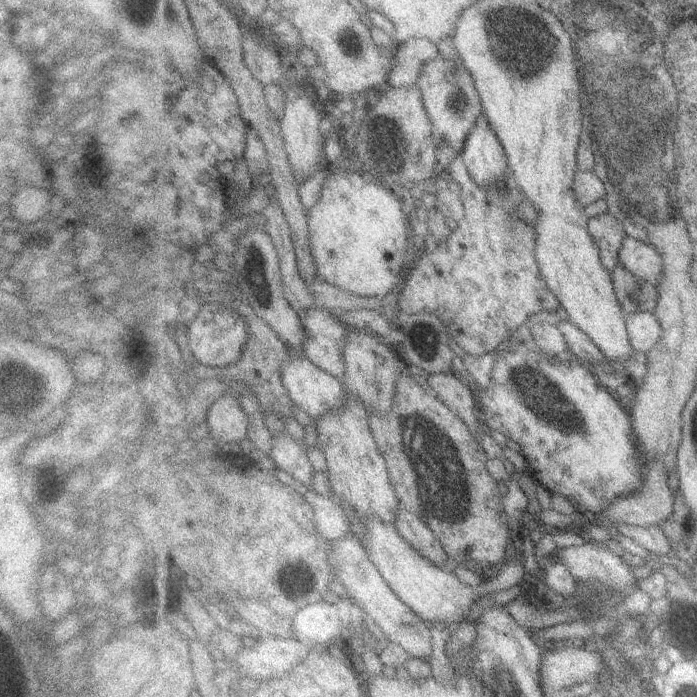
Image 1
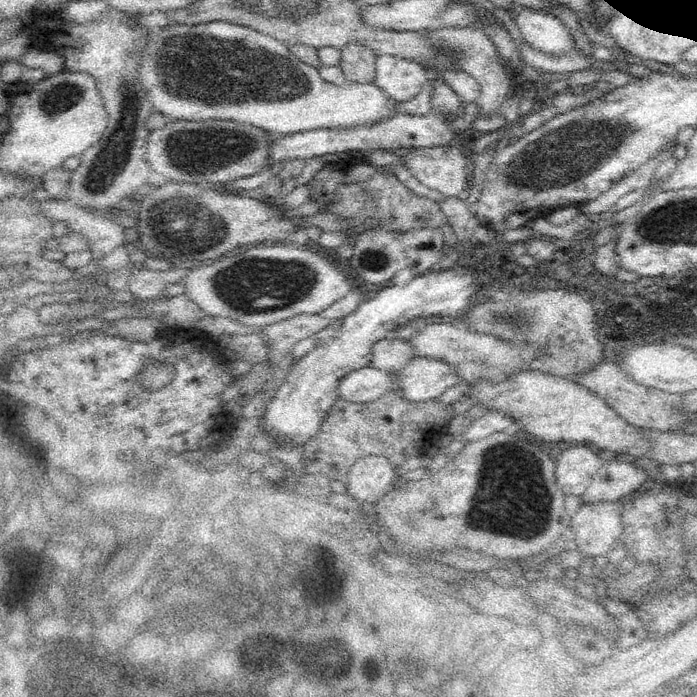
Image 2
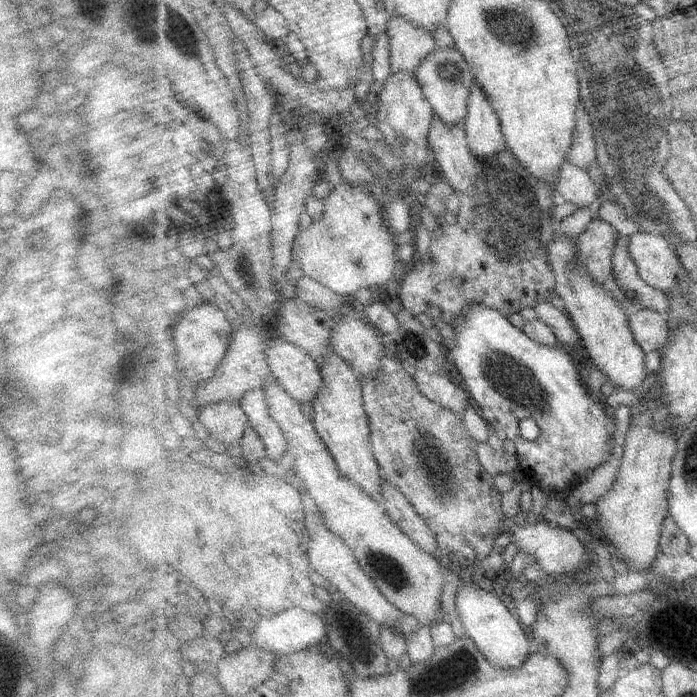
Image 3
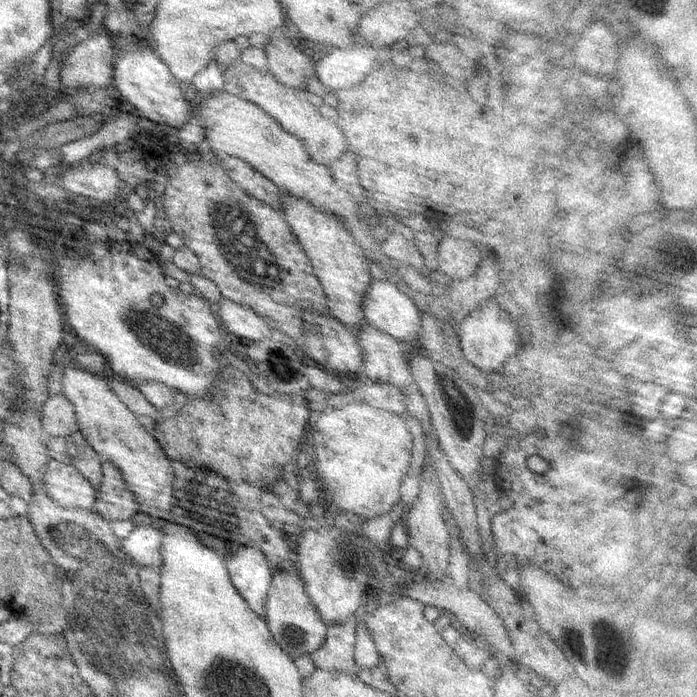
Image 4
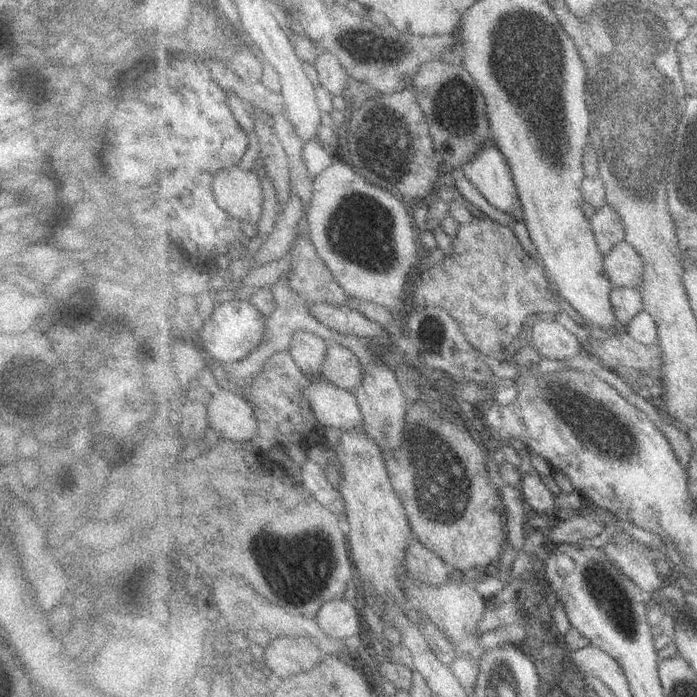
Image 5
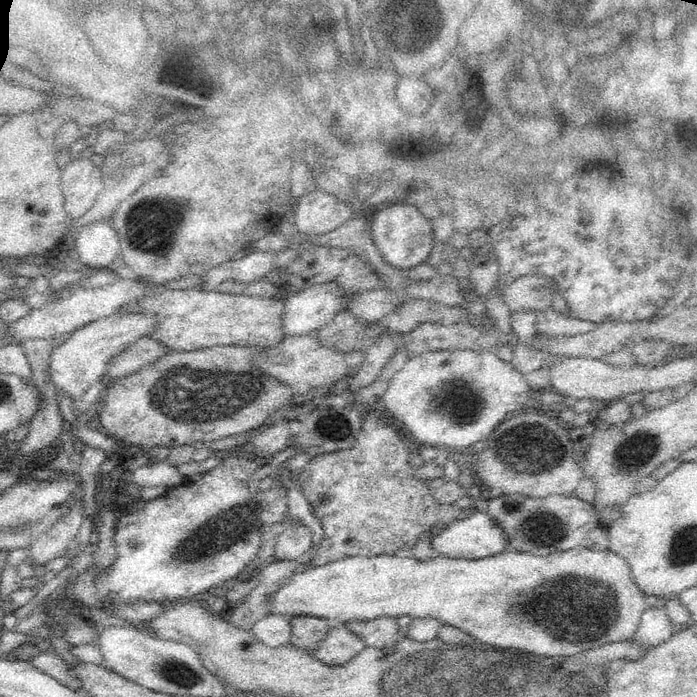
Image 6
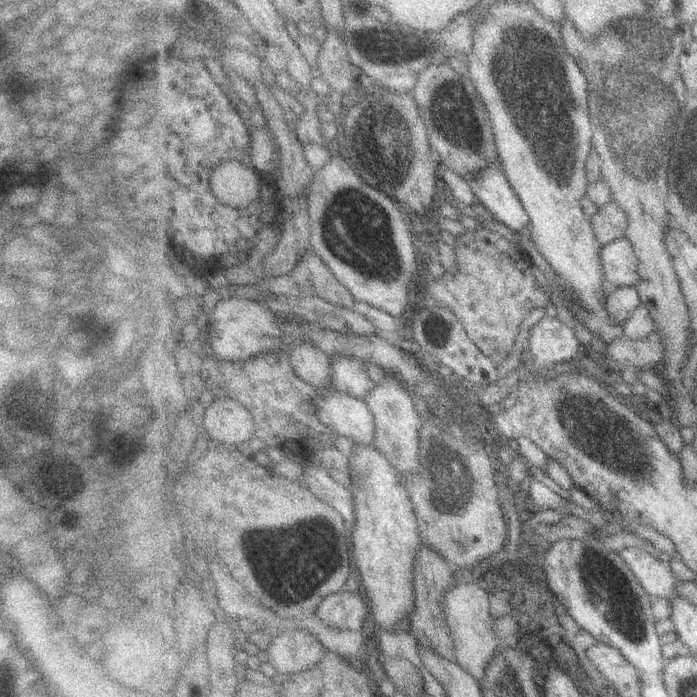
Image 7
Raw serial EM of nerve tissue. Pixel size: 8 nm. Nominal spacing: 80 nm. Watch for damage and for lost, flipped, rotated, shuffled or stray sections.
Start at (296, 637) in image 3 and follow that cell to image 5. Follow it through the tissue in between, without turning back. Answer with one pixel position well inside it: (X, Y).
(341, 621)

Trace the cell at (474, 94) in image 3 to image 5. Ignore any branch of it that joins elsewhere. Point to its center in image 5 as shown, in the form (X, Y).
(491, 172)

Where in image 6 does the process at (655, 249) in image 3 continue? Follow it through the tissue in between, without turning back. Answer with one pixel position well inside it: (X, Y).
(337, 647)

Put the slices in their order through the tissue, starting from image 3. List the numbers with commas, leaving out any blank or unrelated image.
3, 4, 1, 6, 5, 7, 2

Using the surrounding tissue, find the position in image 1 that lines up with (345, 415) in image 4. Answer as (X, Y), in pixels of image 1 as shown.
(363, 284)

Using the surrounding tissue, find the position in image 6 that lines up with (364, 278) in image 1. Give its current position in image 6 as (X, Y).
(410, 386)

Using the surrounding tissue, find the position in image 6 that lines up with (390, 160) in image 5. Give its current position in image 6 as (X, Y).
(513, 449)

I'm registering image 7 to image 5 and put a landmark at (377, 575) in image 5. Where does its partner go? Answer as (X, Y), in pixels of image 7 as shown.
(377, 569)

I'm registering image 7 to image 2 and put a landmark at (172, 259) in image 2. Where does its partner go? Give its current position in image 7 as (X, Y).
(347, 147)

